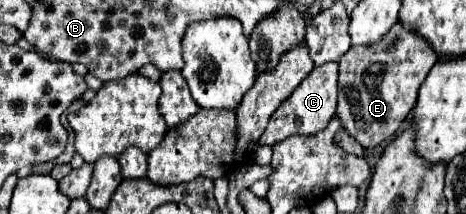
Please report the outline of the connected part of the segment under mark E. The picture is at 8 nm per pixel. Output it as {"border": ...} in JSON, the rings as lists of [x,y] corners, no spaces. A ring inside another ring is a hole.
{"border":[[[397,21],[387,35],[379,43],[373,43],[369,47],[351,47],[343,59],[339,61],[339,105],[337,115],[343,119],[345,131],[357,139],[363,147],[377,147],[383,141],[389,141],[401,127],[401,123],[407,119],[411,109],[417,103],[417,91],[421,83],[425,81],[427,73],[435,65],[437,55],[429,43],[419,37],[415,31],[409,31],[401,21]],[[397,39],[395,47],[389,47]]]}

